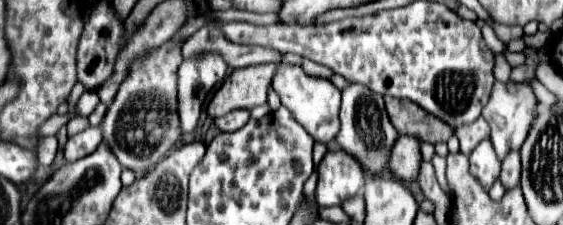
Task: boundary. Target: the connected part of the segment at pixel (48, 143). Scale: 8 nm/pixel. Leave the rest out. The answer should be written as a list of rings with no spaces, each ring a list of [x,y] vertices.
[[[56,136],[42,137],[38,140],[38,161],[41,165],[50,166],[58,150]]]

